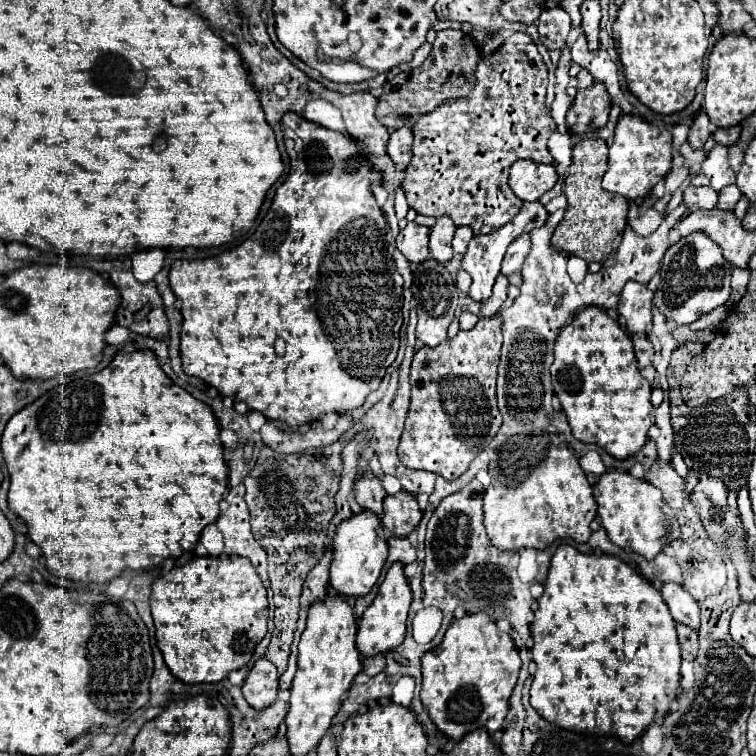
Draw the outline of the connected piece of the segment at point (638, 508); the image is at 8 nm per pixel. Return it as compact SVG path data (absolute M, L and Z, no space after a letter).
M607 470L595 486L597 512L601 516L601 526L605 528L609 540L619 548L631 548L633 552L645 556L647 560L663 552L673 540L681 538L681 528L671 506L663 502L661 490L647 480L633 478L631 474Z

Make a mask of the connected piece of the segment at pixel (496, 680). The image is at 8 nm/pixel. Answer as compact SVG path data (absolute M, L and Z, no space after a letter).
M483 612L465 614L461 620L455 620L449 626L443 642L437 648L423 654L421 658L421 674L423 674L421 702L427 708L433 724L445 736L453 740L459 740L463 738L463 734L469 734L471 730L477 730L477 728L487 728L491 734L495 734L497 730L501 730L503 720L507 716L509 696L517 684L519 670L521 670L521 658L511 636L501 632L497 624Z

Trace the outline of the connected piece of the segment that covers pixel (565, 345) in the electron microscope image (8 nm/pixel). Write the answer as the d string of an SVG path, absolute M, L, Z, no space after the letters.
M585 306L569 326L565 326L555 342L555 362L551 364L553 390L561 400L563 412L569 418L573 436L585 444L597 444L611 456L625 460L635 456L649 440L647 430L653 424L653 404L651 404L651 384L639 374L637 358L633 352L633 342L629 334L609 318L599 306Z

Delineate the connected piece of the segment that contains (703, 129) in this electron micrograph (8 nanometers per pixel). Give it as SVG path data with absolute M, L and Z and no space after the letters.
M701 110L697 116L695 116L695 120L693 120L693 124L691 124L691 128L689 128L689 138L687 138L687 142L691 144L691 148L703 148L705 146L705 142L709 140L709 136L711 136L711 122L709 122L709 118L707 118L707 114Z

